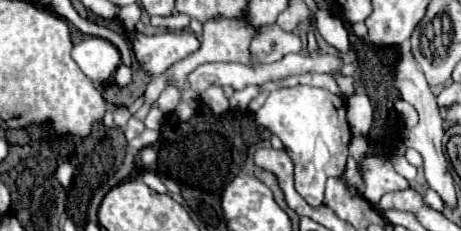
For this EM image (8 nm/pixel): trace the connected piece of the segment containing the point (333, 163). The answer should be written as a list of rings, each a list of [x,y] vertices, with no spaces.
[[[303,84],[279,88],[271,92],[265,104],[255,112],[255,120],[265,126],[271,134],[281,138],[287,156],[293,160],[295,190],[307,204],[321,206],[323,186],[329,176],[341,180],[353,196],[361,196],[361,192],[353,184],[345,182],[345,164],[349,154],[347,148],[351,142],[351,130],[345,118],[345,104],[337,94],[325,88],[313,88]]]

